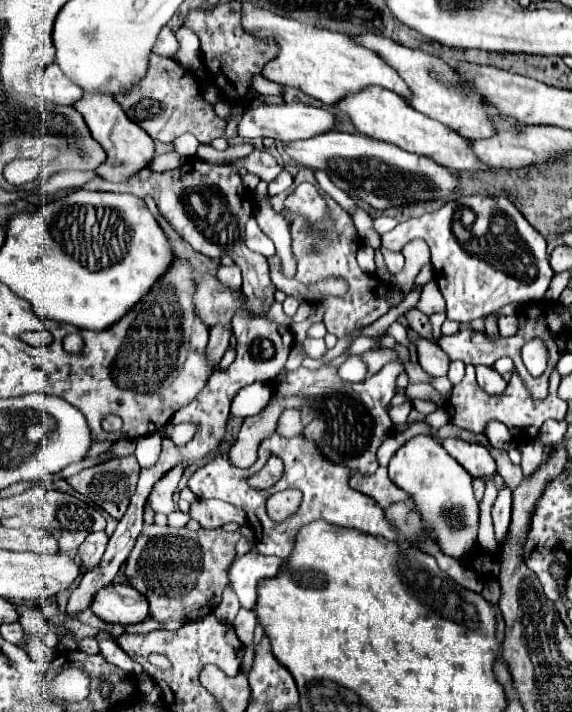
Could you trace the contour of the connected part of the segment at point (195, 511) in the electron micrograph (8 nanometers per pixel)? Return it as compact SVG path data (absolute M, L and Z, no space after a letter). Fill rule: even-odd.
M197 498L189 510L191 518L197 520L203 528L221 528L225 522L247 524L247 514L241 508L235 508L223 500L201 500Z

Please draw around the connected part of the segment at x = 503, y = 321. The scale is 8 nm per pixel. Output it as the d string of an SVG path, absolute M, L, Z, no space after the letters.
M499 316L499 334L513 336L517 332L517 316Z

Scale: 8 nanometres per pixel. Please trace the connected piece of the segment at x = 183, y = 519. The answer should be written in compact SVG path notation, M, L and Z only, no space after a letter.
M179 510L173 511L167 516L168 524L175 528L185 526L190 519L191 518L188 513L183 513Z

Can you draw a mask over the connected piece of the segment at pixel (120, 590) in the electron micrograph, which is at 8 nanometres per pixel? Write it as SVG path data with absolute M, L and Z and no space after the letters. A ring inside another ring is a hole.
M109 584L103 588L93 604L91 610L109 624L141 624L149 618L149 604L143 594L139 594L131 584Z

